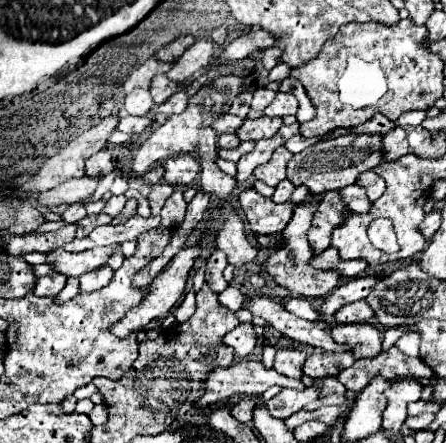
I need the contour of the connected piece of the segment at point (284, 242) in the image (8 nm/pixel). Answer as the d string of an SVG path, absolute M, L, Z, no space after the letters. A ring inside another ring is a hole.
M309 193L307 199L303 203L299 203L293 211L293 219L289 221L289 225L283 229L283 239L281 239L281 245L277 249L273 249L273 253L269 255L269 261L263 263L263 267L267 269L267 273L285 289L289 289L293 295L301 295L301 297L325 297L329 295L337 283L339 283L339 273L335 271L321 271L321 269L315 269L311 265L311 257L313 257L313 251L307 243L307 229L311 225L311 217L313 217L313 211L317 209L319 201L313 201L317 199L315 193Z

